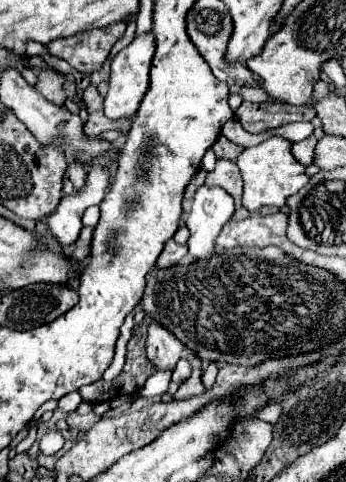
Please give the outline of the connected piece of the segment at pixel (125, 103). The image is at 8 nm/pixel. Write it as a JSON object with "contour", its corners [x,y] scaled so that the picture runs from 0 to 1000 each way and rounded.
{"contour":[[[431,64],[419,73],[390,73],[390,81],[321,122],[315,189],[303,197],[303,239],[315,247],[379,243],[402,226],[408,201],[419,201],[425,180],[431,180],[431,147],[436,147],[442,110],[448,110],[448,73],[442,64]]]}

